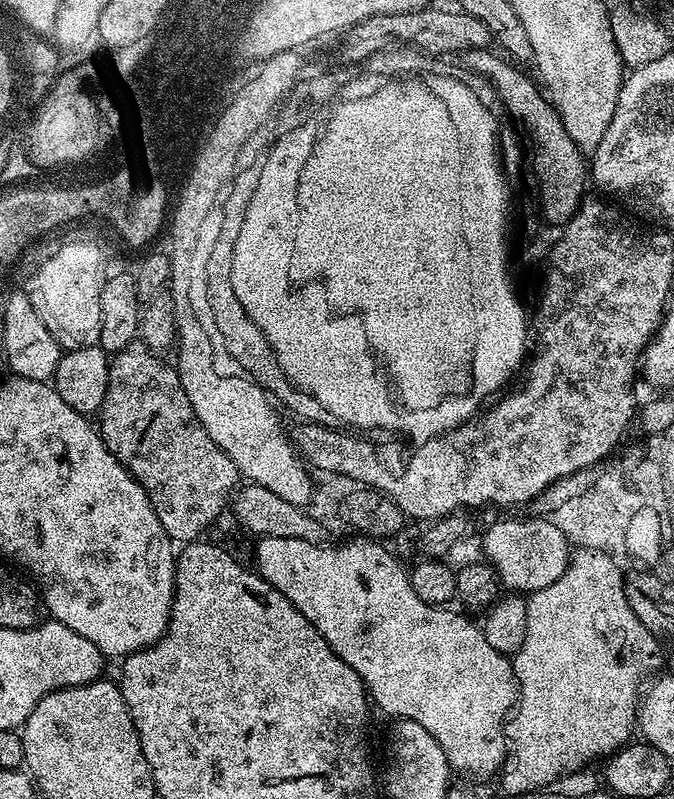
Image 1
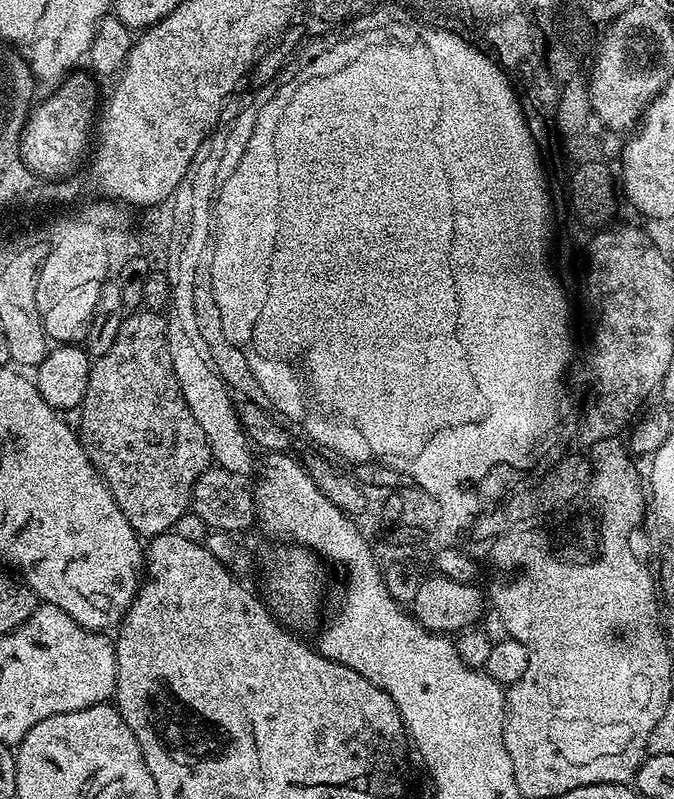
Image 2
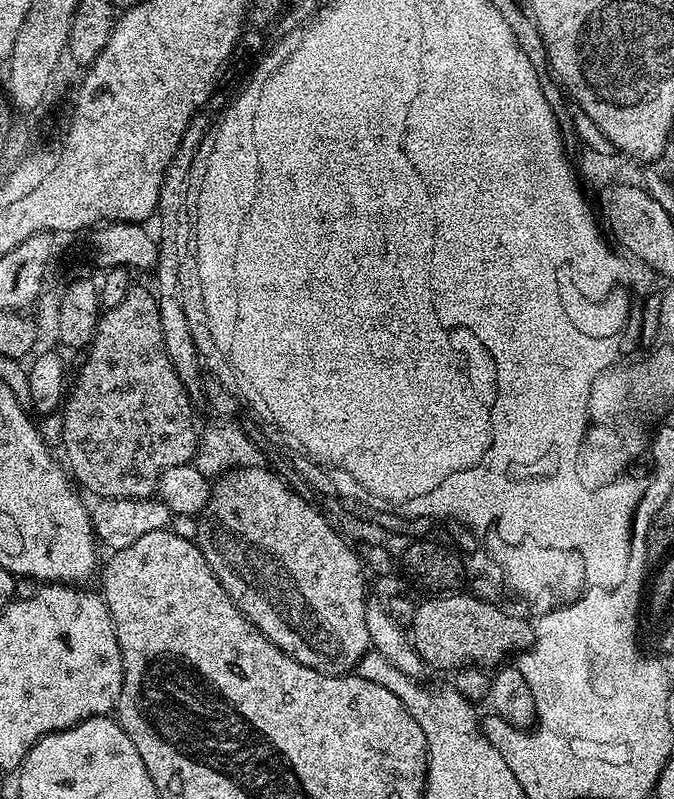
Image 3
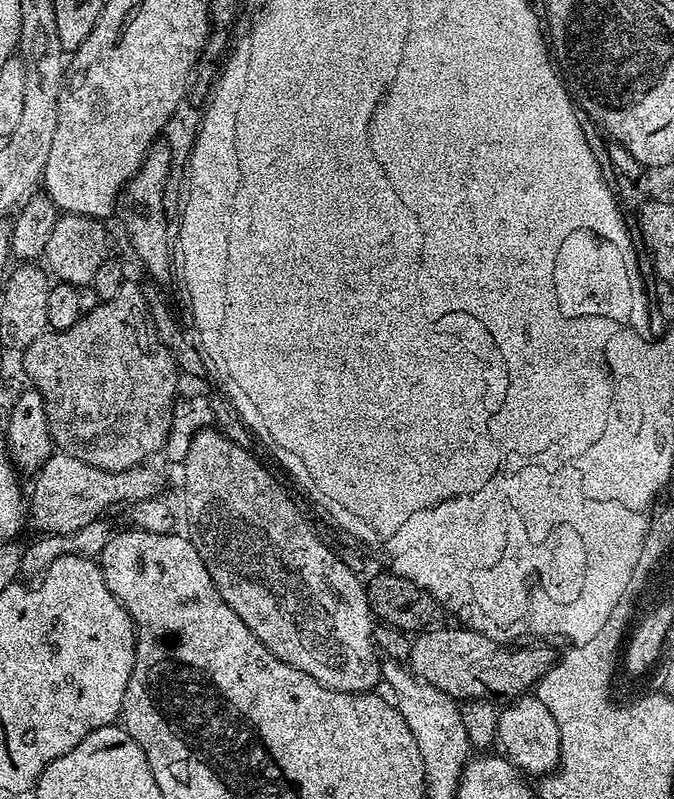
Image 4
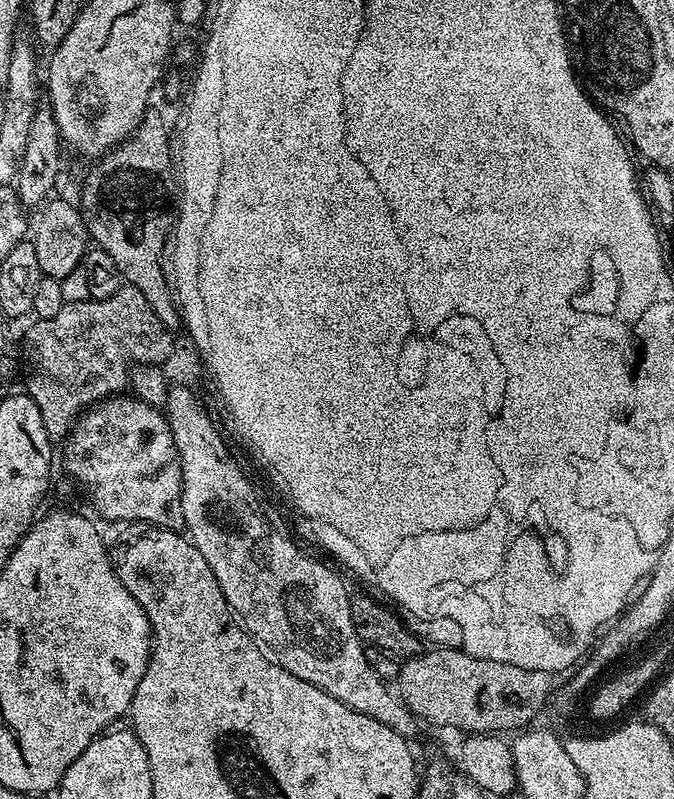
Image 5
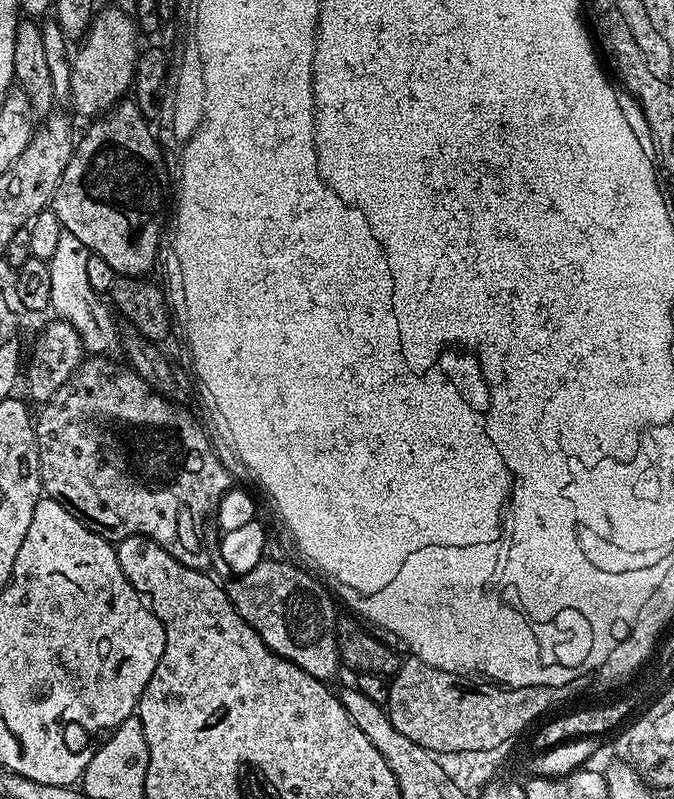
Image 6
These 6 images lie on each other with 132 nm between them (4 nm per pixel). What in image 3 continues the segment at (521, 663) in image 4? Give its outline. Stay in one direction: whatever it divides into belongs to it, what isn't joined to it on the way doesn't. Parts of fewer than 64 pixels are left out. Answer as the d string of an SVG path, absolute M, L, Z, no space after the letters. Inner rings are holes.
M436 594L431 598L424 598L428 600L424 600L420 604L420 611L416 618L416 621L412 628L410 627L410 639L412 641L412 645L416 648L416 652L418 655L424 659L425 665L429 669L431 668L452 668L451 670L459 670L461 668L470 668L473 666L489 666L488 664L492 664L491 666L500 666L505 663L504 660L508 655L513 652L513 654L519 654L521 652L527 652L529 648L532 647L532 643L534 642L534 638L536 637L536 632L534 630L530 630L530 626L528 625L527 620L520 620L516 616L510 616L507 612L504 611L503 608L498 604L491 604L489 600L480 600L479 603L474 600L467 600L460 597L458 594Z

